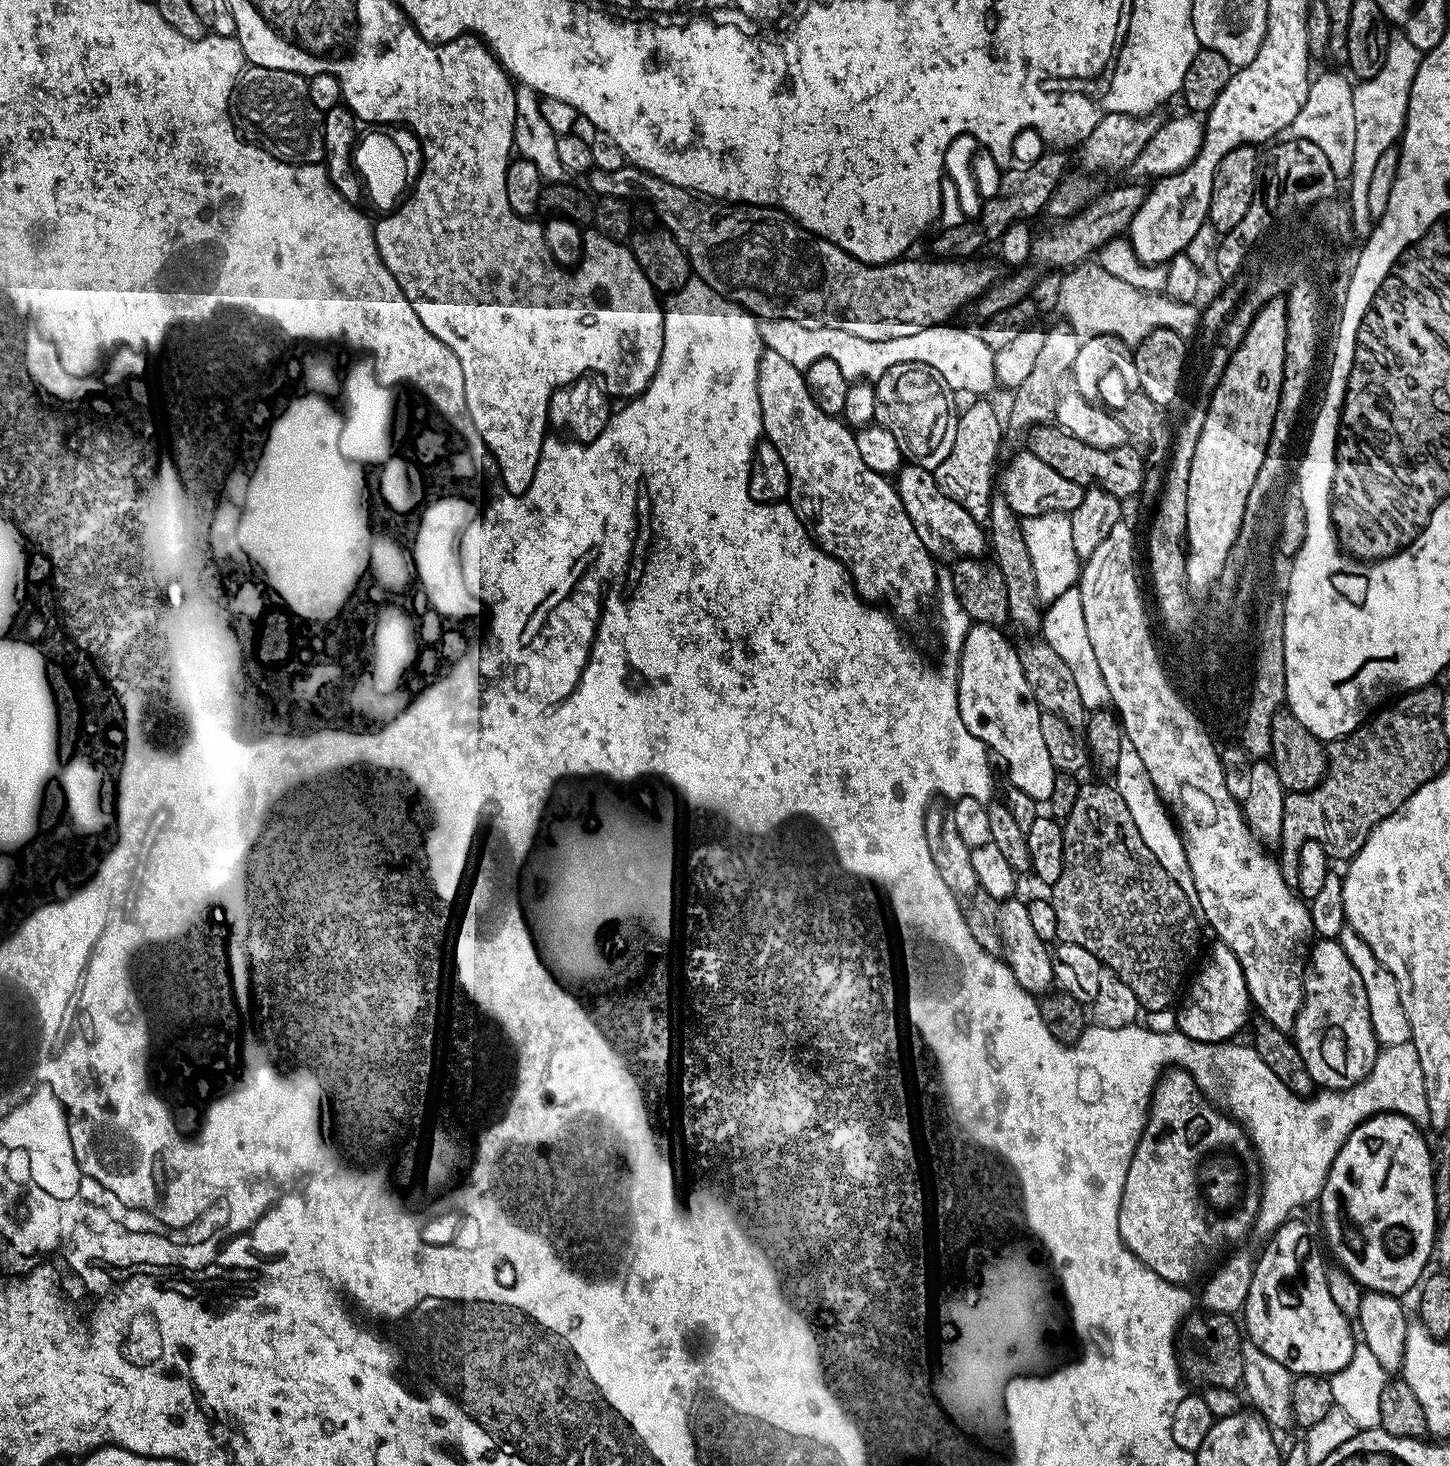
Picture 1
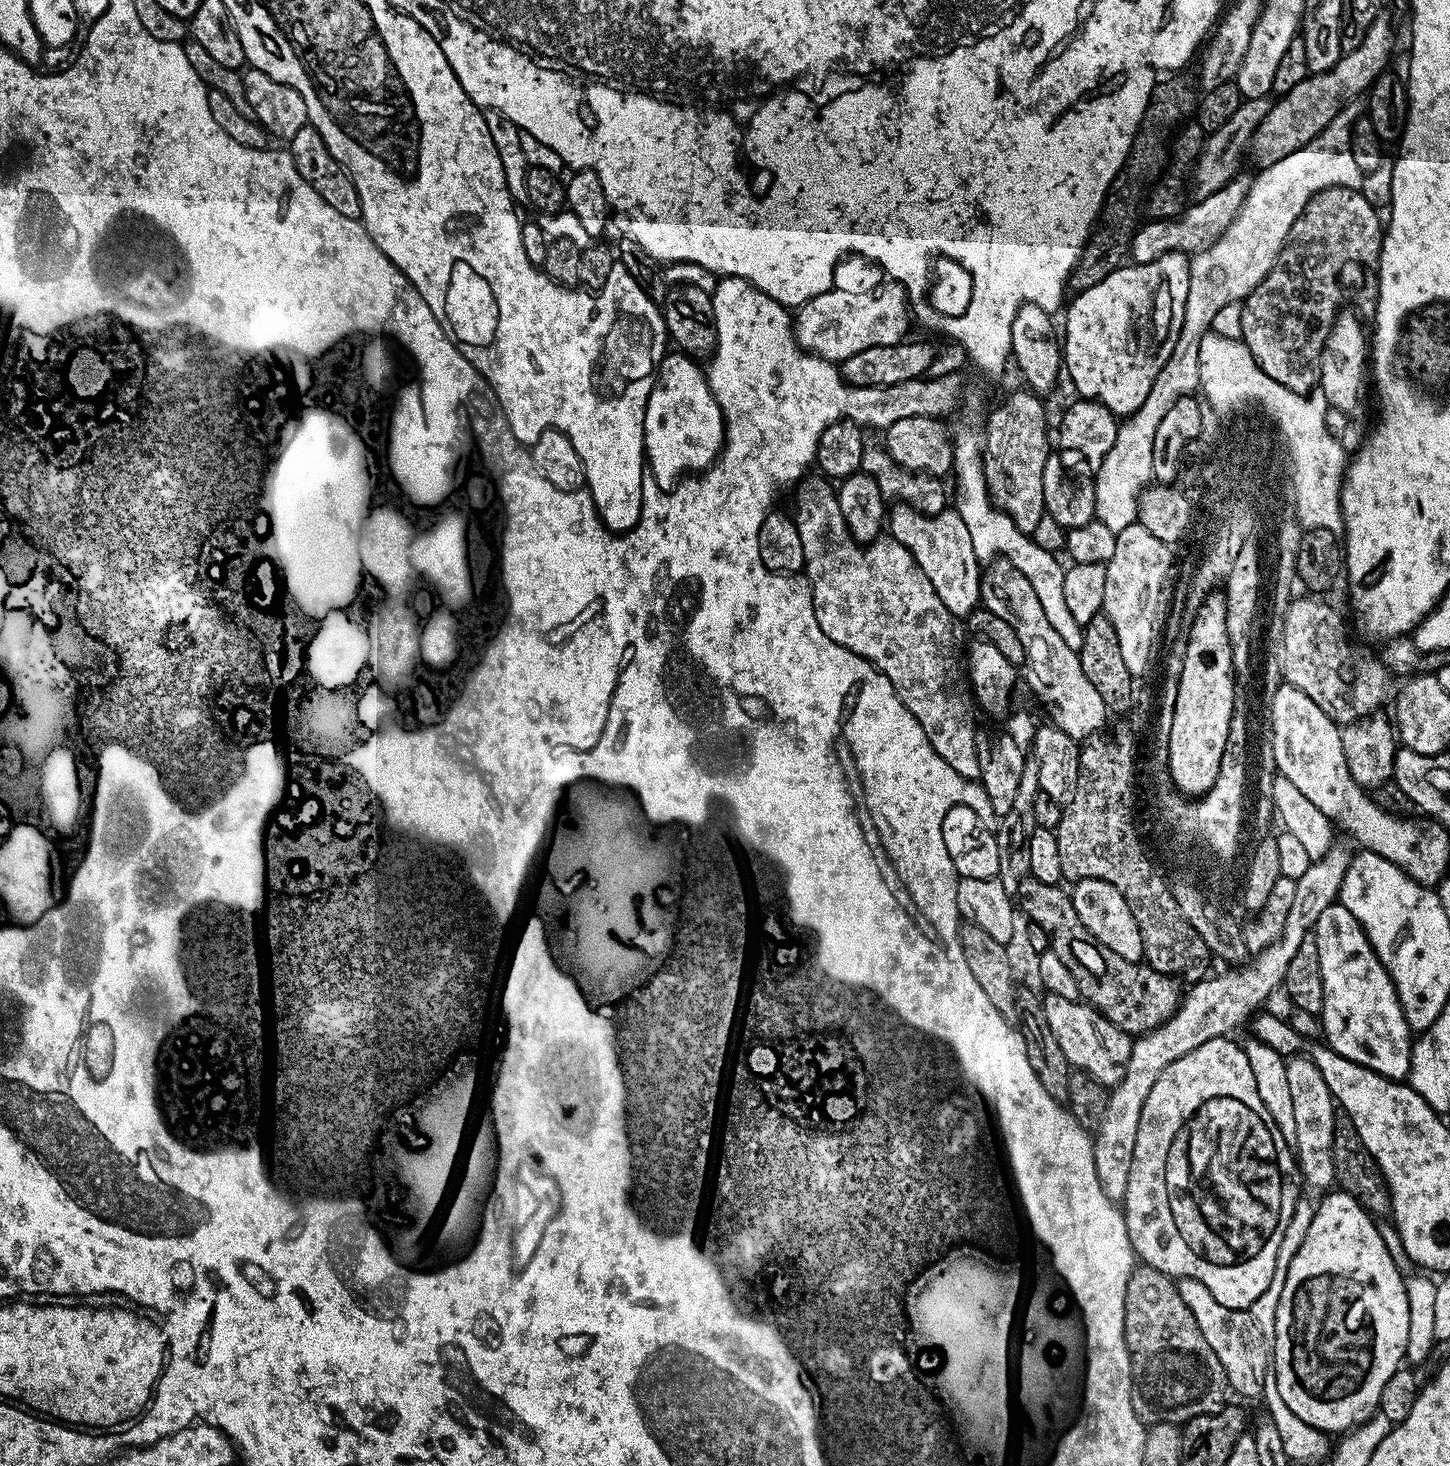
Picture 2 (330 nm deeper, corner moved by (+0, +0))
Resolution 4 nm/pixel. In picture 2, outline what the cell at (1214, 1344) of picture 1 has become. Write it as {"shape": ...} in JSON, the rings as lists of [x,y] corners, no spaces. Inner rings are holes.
{"shape":[[[1147,1266],[1133,1267],[1130,1280],[1126,1282],[1124,1341],[1132,1359],[1132,1405],[1140,1419],[1149,1416],[1155,1424],[1180,1424],[1195,1416],[1220,1412],[1229,1403],[1226,1370],[1222,1370],[1218,1354],[1214,1354],[1206,1338],[1202,1338],[1202,1330],[1198,1330],[1198,1322],[1194,1322],[1190,1306],[1182,1302],[1182,1294],[1173,1277]]]}

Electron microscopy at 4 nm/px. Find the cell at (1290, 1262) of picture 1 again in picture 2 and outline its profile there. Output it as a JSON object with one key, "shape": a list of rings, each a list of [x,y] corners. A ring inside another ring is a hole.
{"shape":[[[1332,1190],[1321,1204],[1315,1205],[1316,1213],[1310,1222],[1310,1230],[1306,1230],[1306,1238],[1302,1246],[1298,1246],[1298,1254],[1294,1254],[1294,1262],[1290,1262],[1290,1270],[1286,1274],[1286,1286],[1282,1286],[1282,1298],[1278,1298],[1278,1314],[1276,1315],[1276,1335],[1270,1340],[1270,1364],[1274,1369],[1276,1396],[1279,1403],[1286,1405],[1299,1420],[1314,1426],[1325,1434],[1343,1434],[1357,1424],[1364,1424],[1372,1419],[1379,1409],[1382,1398],[1382,1386],[1401,1367],[1406,1360],[1406,1338],[1410,1334],[1410,1302],[1406,1302],[1405,1277],[1400,1276],[1400,1268],[1388,1249],[1382,1233],[1376,1229],[1377,1221],[1356,1201],[1349,1192]]]}

